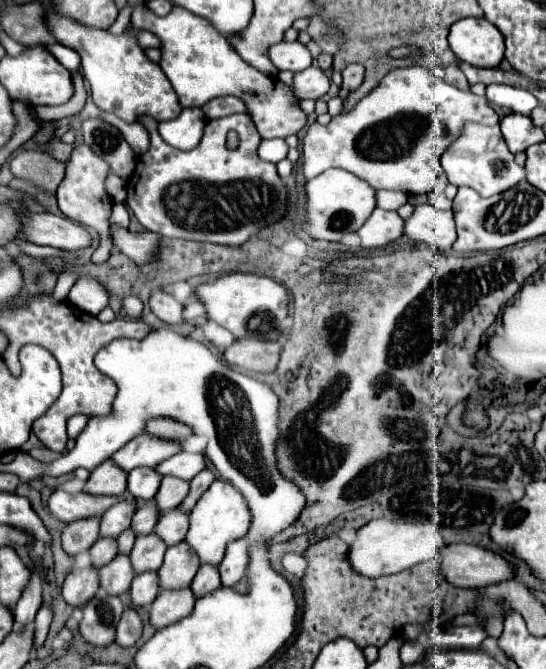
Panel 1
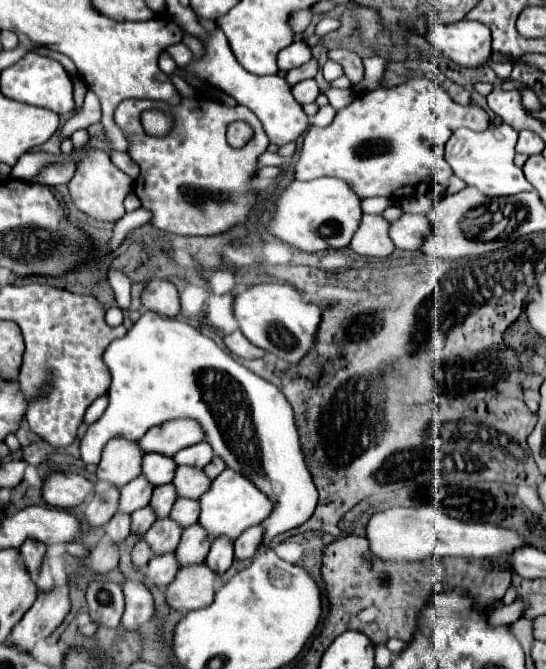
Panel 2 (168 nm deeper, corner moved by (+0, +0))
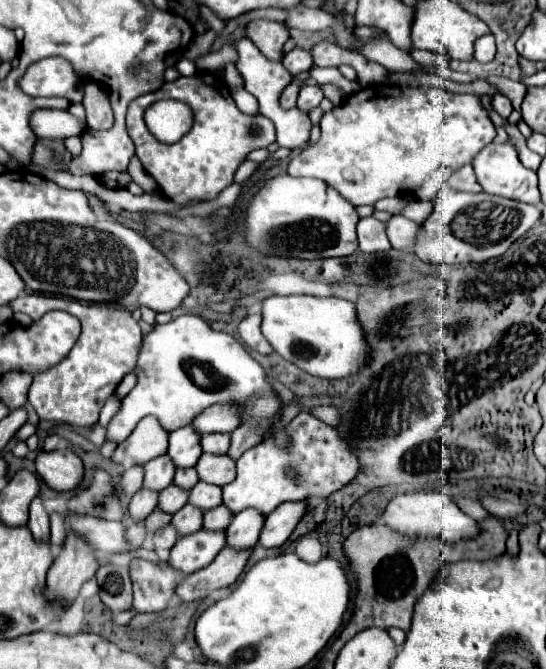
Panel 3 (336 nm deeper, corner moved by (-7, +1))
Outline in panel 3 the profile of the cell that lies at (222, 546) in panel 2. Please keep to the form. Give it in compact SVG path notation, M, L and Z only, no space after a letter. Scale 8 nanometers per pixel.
M252 508L236 514L230 526L226 528L226 546L234 550L248 550L258 544L260 528L264 526L264 518Z

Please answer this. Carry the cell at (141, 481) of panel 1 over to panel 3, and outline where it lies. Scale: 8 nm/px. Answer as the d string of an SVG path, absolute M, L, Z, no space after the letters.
M178 428L170 434L166 454L176 468L192 468L200 458L200 436L192 436L192 428Z

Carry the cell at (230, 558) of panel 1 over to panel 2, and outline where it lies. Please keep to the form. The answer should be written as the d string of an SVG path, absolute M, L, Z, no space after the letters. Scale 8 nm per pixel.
M255 525L249 527L245 533L241 533L235 539L235 559L249 559L257 553L259 545L263 541L263 527Z

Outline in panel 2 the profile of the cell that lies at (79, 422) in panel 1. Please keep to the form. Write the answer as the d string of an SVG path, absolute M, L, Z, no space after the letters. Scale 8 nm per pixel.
M103 395L101 399L97 399L89 409L87 409L87 413L85 413L85 423L95 423L101 415L103 415L103 411L107 409L107 405L109 405L109 401L107 401L107 395Z

